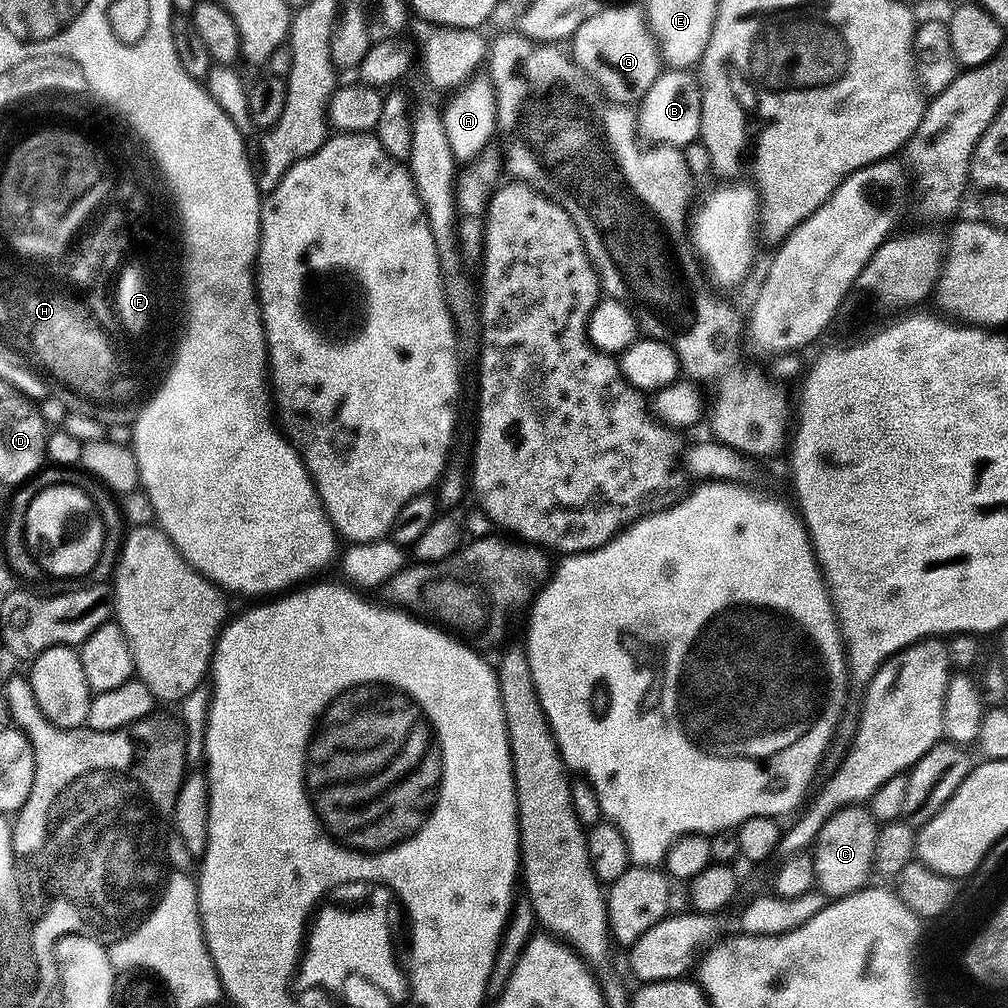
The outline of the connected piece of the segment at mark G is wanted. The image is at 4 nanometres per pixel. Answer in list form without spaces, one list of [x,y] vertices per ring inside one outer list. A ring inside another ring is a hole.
[[[624,4],[621,8],[604,8],[601,12],[593,11],[588,14],[570,37],[571,44],[572,59],[598,82],[599,91],[609,100],[628,102],[631,101],[632,94],[636,100],[643,99],[662,70],[661,53],[647,22],[645,11],[641,7],[635,8],[632,4]]]

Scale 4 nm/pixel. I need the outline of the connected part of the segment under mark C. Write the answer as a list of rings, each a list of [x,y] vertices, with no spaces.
[[[864,806],[839,808],[828,819],[826,826],[818,830],[810,855],[816,871],[816,888],[824,891],[825,897],[849,896],[869,883],[868,875],[874,872],[872,859],[877,831],[877,821],[873,820],[872,813]]]

